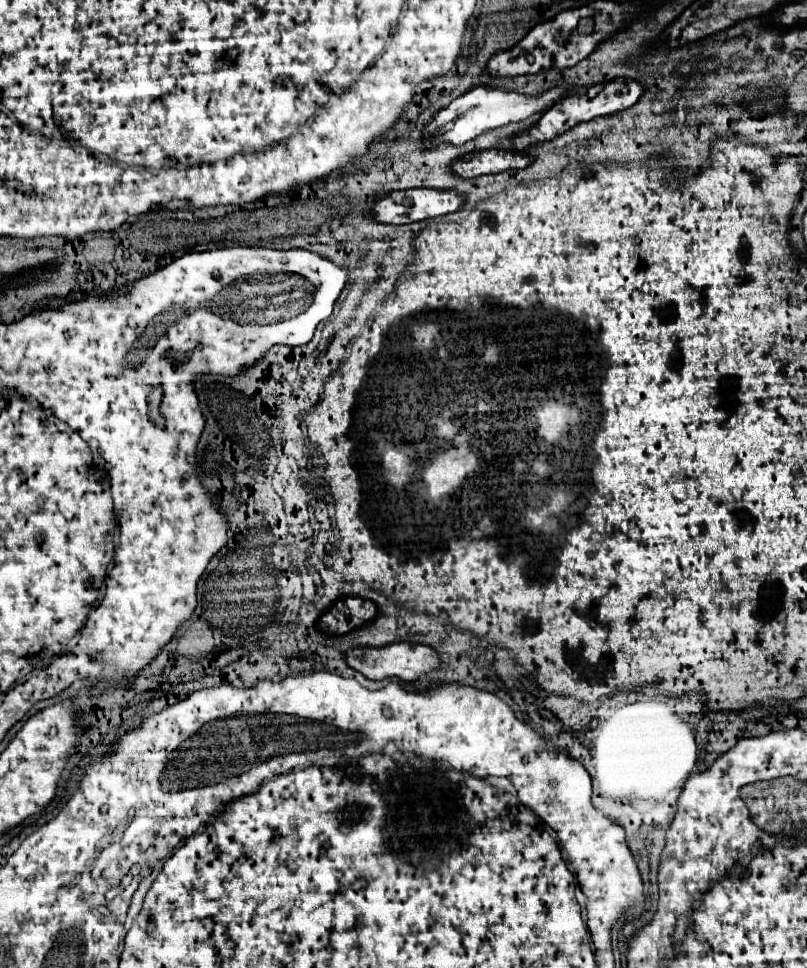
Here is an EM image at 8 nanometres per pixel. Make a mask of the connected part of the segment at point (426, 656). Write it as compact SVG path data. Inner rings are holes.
M395 641L383 647L353 647L345 653L347 665L351 665L355 671L363 673L367 679L373 681L383 681L387 677L399 677L403 681L415 681L417 677L437 669L441 665L439 655L427 647L427 645L417 645L417 643L407 643L407 641Z

